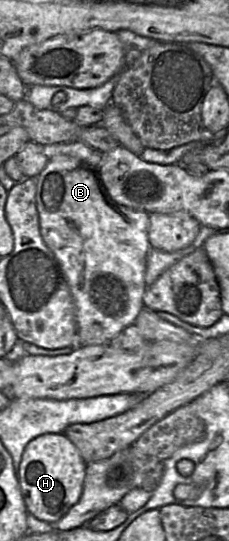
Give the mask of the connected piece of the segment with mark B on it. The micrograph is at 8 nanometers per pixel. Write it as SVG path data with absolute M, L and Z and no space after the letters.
M57 156L49 160L36 178L40 233L59 261L73 297L79 347L107 344L134 323L145 306L147 289L145 274L150 249L150 214L116 203L100 178L99 169L70 156Z

